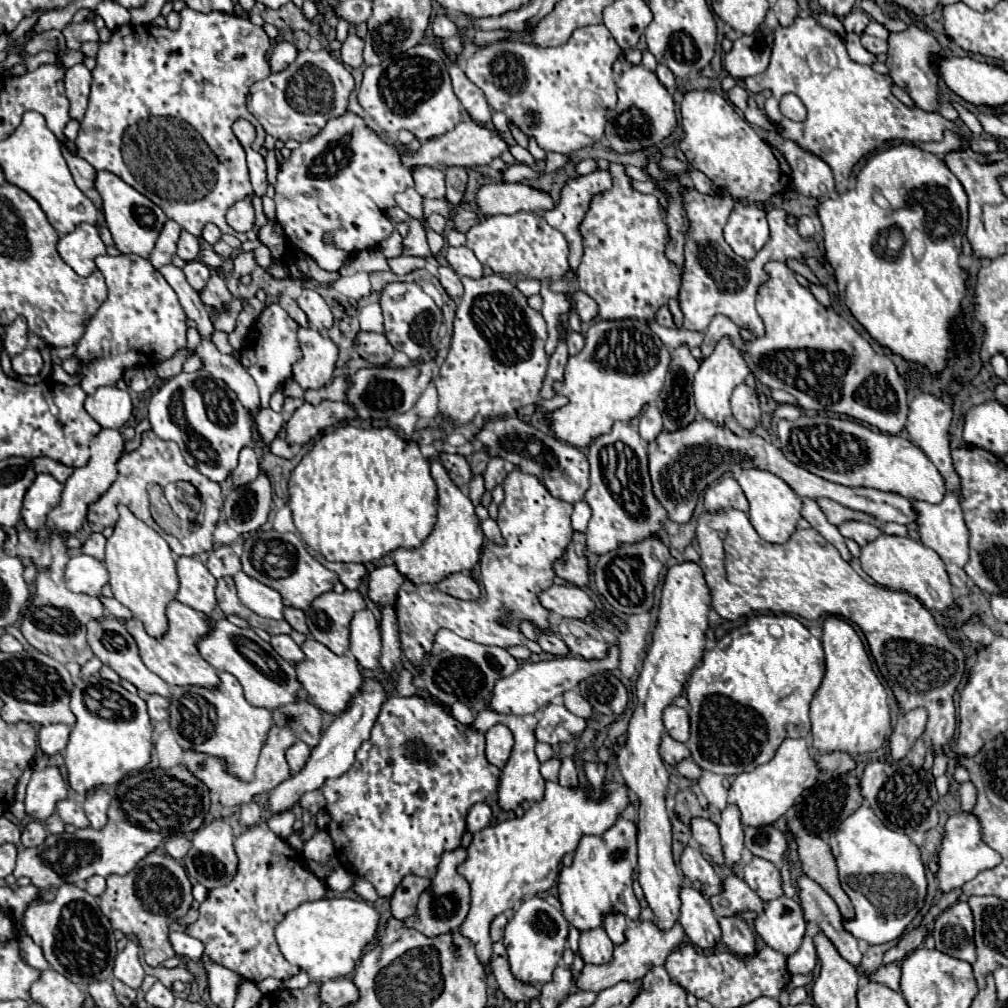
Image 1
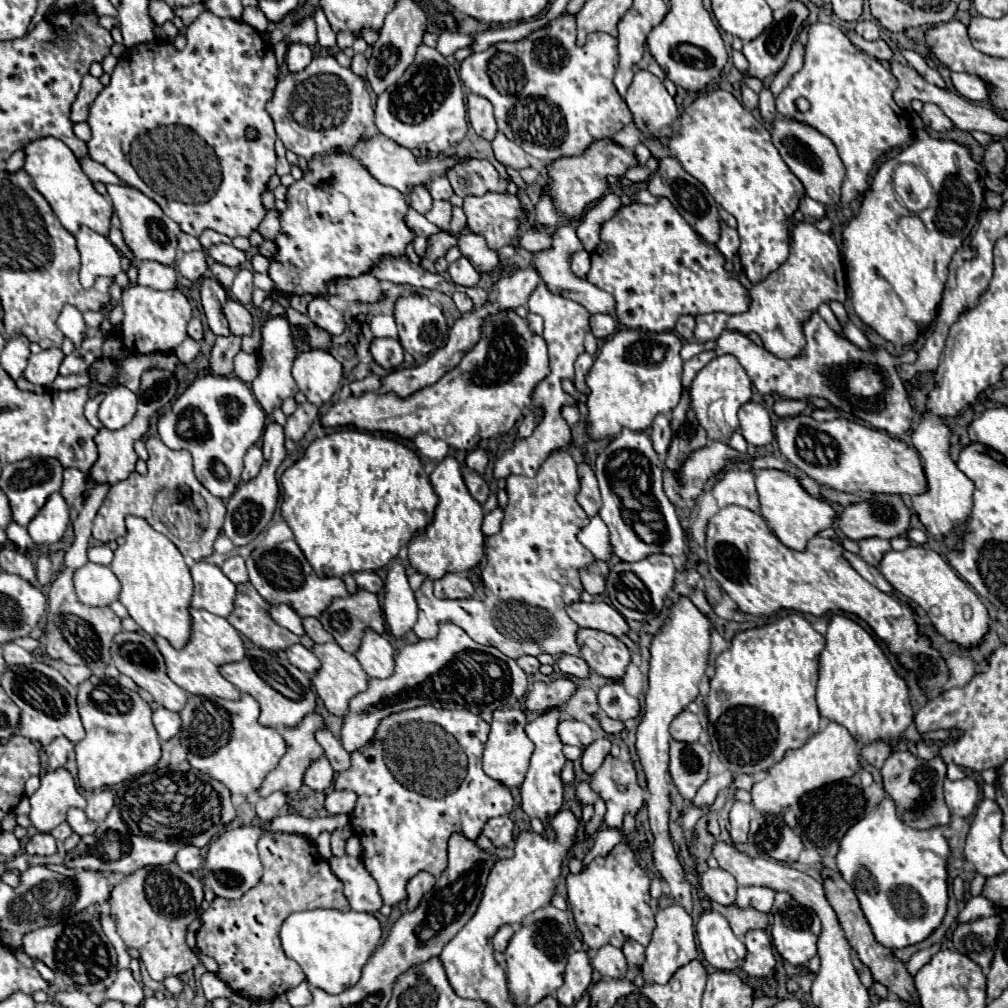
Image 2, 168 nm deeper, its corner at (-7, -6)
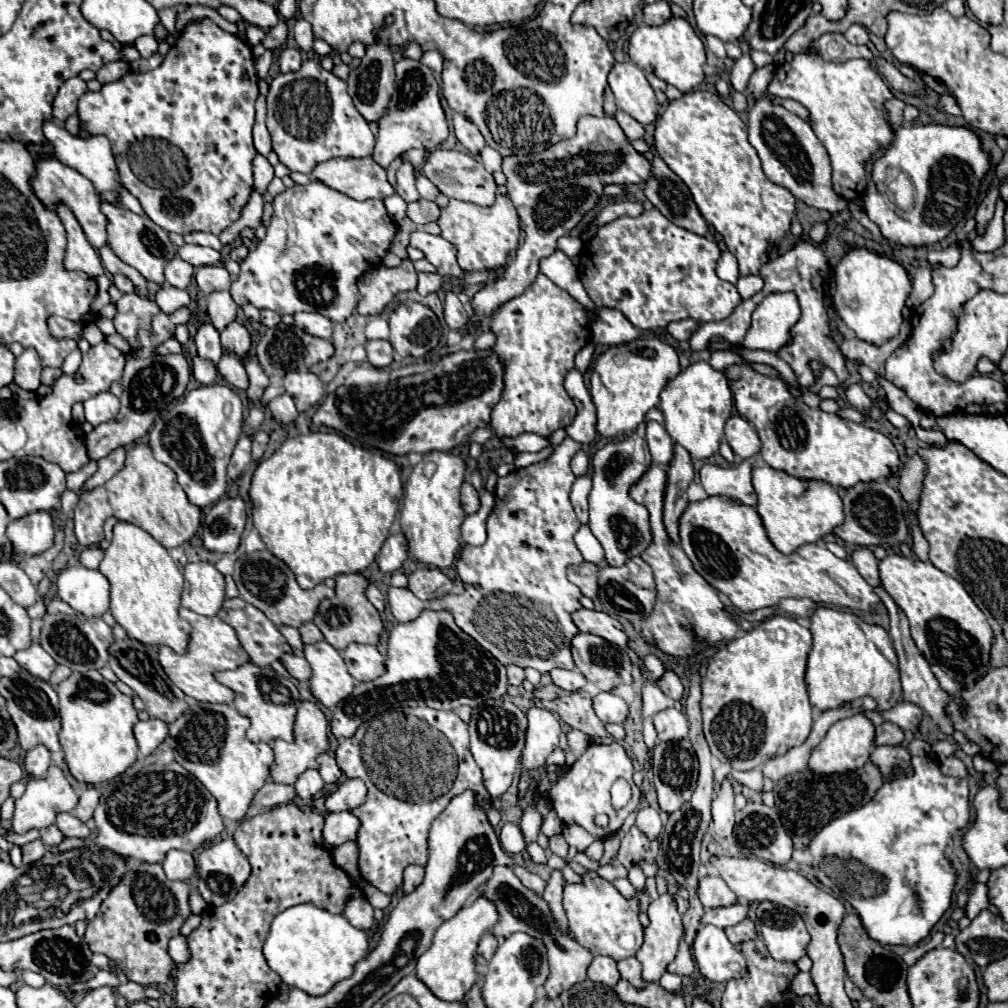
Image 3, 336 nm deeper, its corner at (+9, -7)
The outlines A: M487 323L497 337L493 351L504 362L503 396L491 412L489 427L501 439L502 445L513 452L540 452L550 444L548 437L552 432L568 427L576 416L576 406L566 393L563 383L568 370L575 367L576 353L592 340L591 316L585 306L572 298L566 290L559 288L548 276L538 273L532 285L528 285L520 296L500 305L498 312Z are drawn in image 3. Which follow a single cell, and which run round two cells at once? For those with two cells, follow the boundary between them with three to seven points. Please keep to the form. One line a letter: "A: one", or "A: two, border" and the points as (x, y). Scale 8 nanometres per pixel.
A: two, border (547, 438), (536, 433), (525, 432), (517, 436), (506, 436), (501, 439)

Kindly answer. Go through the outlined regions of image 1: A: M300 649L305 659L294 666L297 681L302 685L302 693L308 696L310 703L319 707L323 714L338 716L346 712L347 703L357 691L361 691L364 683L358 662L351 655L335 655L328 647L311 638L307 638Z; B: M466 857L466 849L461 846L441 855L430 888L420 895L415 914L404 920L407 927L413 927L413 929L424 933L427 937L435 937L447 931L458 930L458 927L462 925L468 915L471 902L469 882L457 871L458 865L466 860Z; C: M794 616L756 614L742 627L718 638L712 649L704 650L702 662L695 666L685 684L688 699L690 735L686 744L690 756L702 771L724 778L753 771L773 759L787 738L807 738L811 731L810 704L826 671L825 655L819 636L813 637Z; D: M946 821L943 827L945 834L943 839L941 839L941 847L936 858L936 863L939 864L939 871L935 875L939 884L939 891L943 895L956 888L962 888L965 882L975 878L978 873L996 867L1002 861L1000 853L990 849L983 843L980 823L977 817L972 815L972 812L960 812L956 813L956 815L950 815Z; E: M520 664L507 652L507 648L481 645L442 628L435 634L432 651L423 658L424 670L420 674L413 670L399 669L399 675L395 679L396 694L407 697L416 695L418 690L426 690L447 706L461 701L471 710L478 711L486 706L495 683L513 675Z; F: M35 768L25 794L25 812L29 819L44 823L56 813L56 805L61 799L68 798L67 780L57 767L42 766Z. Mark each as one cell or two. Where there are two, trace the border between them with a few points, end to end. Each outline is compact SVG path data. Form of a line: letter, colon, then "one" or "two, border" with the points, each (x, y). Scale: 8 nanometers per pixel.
A: one
B: one
C: one
D: one
E: one
F: one

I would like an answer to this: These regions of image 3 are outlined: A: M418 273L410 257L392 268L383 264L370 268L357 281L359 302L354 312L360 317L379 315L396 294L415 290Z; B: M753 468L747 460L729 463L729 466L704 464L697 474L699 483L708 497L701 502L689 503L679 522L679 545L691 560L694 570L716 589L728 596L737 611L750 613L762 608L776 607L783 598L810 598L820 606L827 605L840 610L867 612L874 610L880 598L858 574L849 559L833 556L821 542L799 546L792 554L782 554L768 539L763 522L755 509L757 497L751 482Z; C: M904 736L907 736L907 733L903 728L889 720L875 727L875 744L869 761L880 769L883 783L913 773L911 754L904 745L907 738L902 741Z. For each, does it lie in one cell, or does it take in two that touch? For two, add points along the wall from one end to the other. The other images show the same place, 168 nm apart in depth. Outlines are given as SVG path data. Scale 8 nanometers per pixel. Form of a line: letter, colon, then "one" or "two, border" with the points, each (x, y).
A: one
B: two, border (708, 497), (710, 495), (722, 495), (736, 503), (743, 503), (754, 507)
C: two, border (903, 744), (876, 745), (874, 747)

